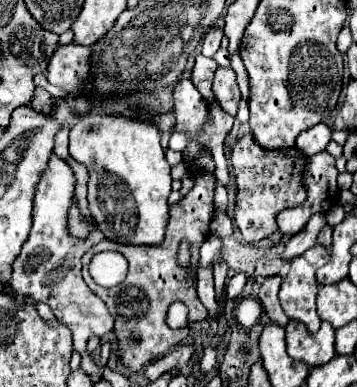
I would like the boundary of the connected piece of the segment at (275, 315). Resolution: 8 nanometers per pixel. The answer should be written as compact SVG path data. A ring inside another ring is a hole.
M278 274L268 276L268 278L262 282L262 286L260 286L258 298L260 298L266 314L270 316L270 320L272 320L274 324L278 324L278 326L286 326L286 324L288 324L288 316L284 314L284 310L282 310L282 306L280 306L280 302L278 302L280 282L282 282L282 278L280 278Z

